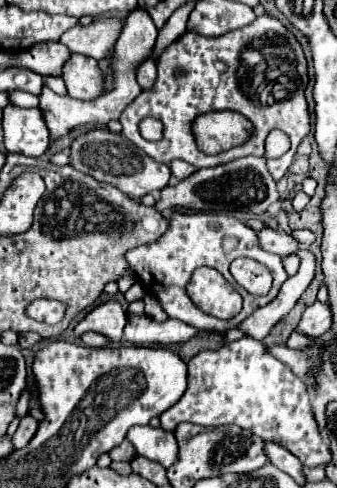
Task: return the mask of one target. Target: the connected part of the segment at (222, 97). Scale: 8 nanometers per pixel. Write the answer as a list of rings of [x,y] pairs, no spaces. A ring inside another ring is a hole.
[[[257,17],[251,25],[239,29],[239,31],[229,31],[221,37],[201,37],[197,33],[183,33],[177,41],[173,41],[163,55],[159,57],[157,63],[157,81],[155,87],[151,91],[143,91],[133,103],[131,107],[125,109],[123,117],[119,117],[119,123],[123,127],[123,135],[139,145],[151,159],[159,161],[159,163],[171,163],[173,159],[183,159],[187,163],[191,163],[193,167],[201,169],[201,167],[215,167],[219,163],[227,163],[239,157],[247,157],[247,155],[255,155],[255,157],[263,157],[263,143],[269,131],[279,129],[283,133],[289,135],[291,139],[291,149],[287,151],[287,157],[279,157],[279,159],[267,159],[267,169],[271,173],[271,177],[275,181],[279,181],[285,171],[289,169],[293,155],[297,151],[299,141],[309,135],[309,111],[307,111],[307,103],[303,97],[303,91],[307,87],[307,61],[303,55],[303,49],[299,45],[299,41],[295,39],[293,33],[289,33],[283,23],[275,17]],[[175,69],[183,69],[185,73],[181,77],[175,77],[173,71]],[[213,109],[233,109],[243,113],[245,117],[249,117],[255,125],[255,137],[251,137],[245,145],[229,149],[217,155],[205,155],[197,149],[193,135],[189,133],[189,123],[199,115],[199,113],[209,113]],[[145,117],[155,117],[163,123],[163,137],[159,141],[147,141],[143,139],[143,135],[139,133],[139,123]]]

